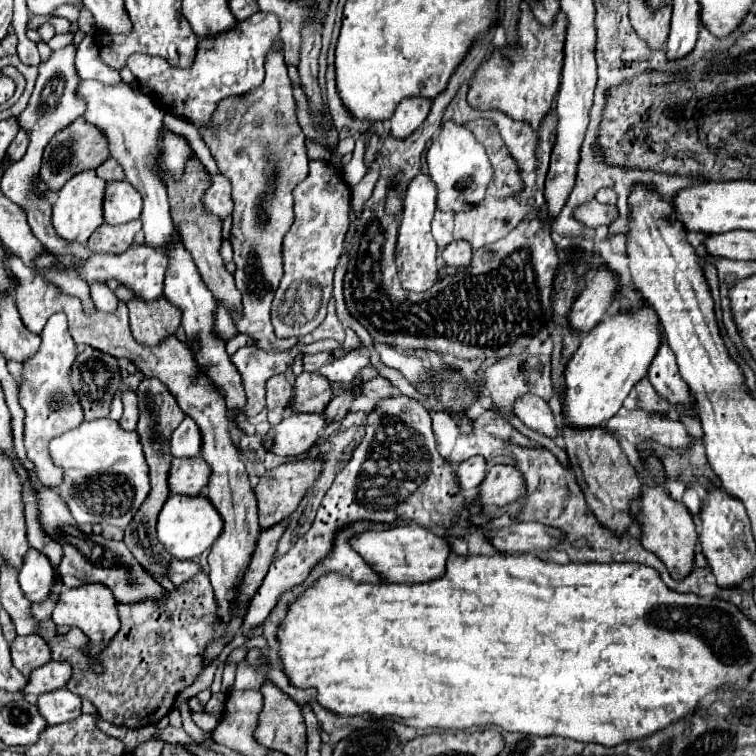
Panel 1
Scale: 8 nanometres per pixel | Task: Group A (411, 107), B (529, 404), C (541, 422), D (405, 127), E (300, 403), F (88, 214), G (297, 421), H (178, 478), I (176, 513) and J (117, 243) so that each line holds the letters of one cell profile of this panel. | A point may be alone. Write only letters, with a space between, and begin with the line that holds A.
A D
B C
E
F
G
H
I
J

